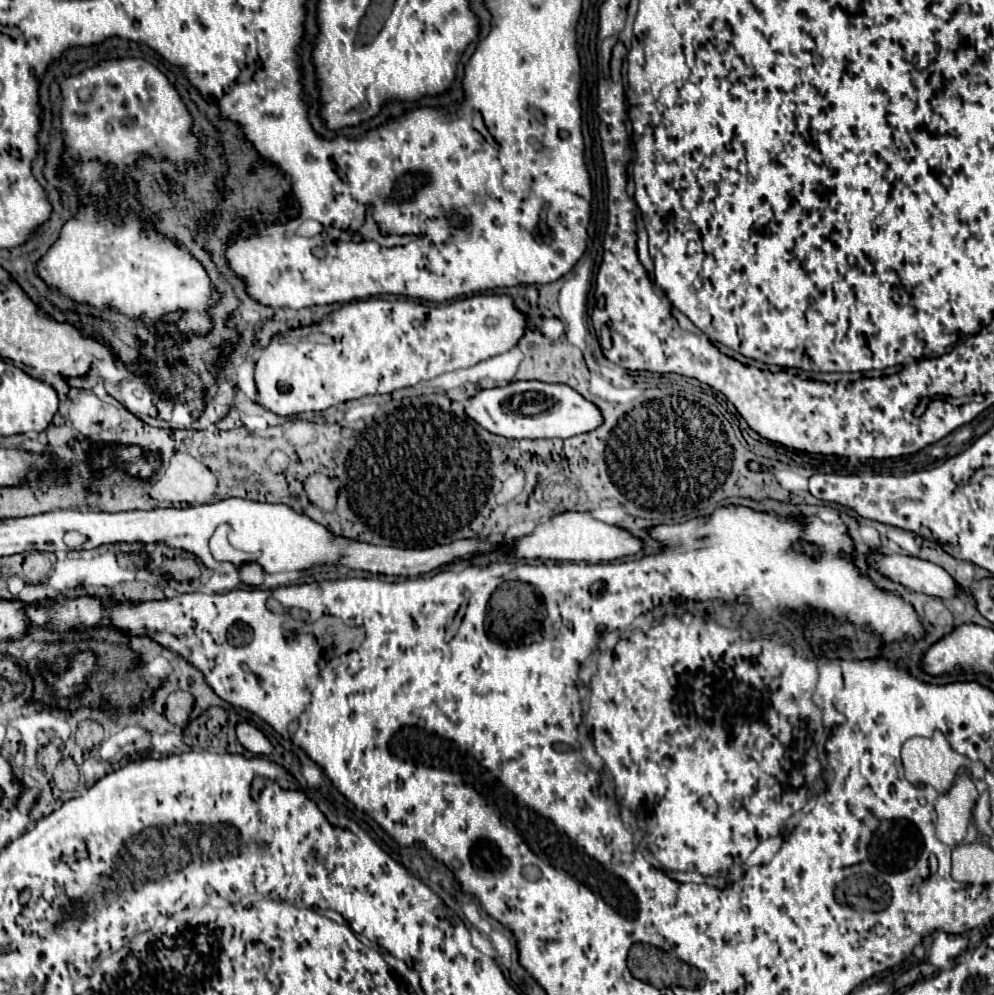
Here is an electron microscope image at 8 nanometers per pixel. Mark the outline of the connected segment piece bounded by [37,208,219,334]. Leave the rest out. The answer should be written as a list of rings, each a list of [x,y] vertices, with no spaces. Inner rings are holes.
[[[81,208],[79,216],[69,220],[59,240],[49,248],[45,258],[39,262],[37,268],[39,276],[55,286],[59,292],[65,292],[77,302],[87,302],[97,308],[115,308],[123,314],[129,314],[133,318],[143,316],[147,326],[155,326],[155,322],[169,312],[183,310],[183,318],[179,322],[181,330],[185,332],[197,332],[207,334],[211,330],[211,322],[207,318],[207,308],[219,298],[213,284],[207,278],[207,272],[201,268],[197,260],[193,260],[185,250],[169,244],[163,236],[157,232],[141,230],[141,216],[125,216],[119,224],[115,224],[111,218],[97,212],[97,208]]]

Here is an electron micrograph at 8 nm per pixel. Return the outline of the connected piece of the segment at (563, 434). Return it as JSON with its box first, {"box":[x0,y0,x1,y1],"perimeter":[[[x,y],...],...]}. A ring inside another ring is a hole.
{"box":[465,380,603,438],"perimeter":[[[539,380],[511,382],[503,388],[481,390],[465,408],[469,418],[493,434],[505,438],[571,438],[591,432],[603,424],[603,412],[567,384],[547,384]]]}

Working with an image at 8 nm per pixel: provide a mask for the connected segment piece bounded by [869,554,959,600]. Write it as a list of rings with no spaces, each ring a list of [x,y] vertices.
[[[891,554],[891,556],[873,556],[869,564],[877,572],[885,574],[893,582],[899,582],[913,592],[925,592],[929,596],[939,596],[945,600],[955,598],[959,594],[953,576],[941,566],[931,564],[927,560]]]

